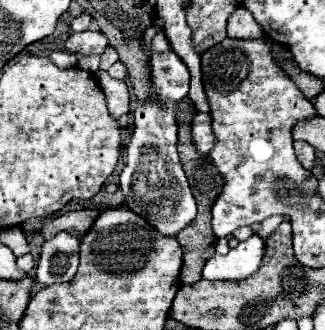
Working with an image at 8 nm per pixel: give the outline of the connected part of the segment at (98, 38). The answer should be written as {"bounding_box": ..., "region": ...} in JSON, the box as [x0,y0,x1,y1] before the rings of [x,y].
{"bounding_box":[66,31,108,55],"region":[[[82,31],[72,33],[66,41],[66,51],[76,55],[102,55],[108,45],[108,39],[102,31]]]}

